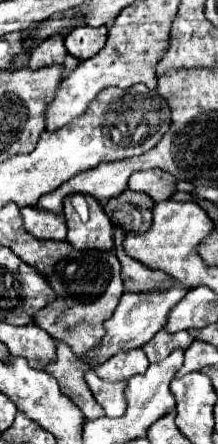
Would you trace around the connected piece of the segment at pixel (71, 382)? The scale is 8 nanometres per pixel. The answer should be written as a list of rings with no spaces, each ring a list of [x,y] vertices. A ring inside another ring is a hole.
[[[58,343],[56,353],[58,353],[58,359],[52,365],[48,365],[46,371],[58,381],[60,391],[82,409],[88,421],[104,417],[102,407],[98,407],[84,379],[88,365],[80,363],[80,359],[70,351],[70,347],[66,347],[66,343]]]

